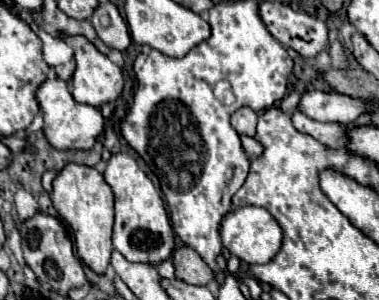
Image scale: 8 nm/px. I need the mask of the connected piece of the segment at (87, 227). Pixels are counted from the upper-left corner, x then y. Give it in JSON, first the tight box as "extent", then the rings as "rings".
{"extent":[52,163,114,273],"rings":[[[68,163],[54,179],[52,205],[58,209],[60,217],[70,225],[76,251],[80,259],[96,273],[104,273],[110,263],[112,253],[112,223],[114,223],[114,193],[106,185],[104,175],[88,165]]]}

